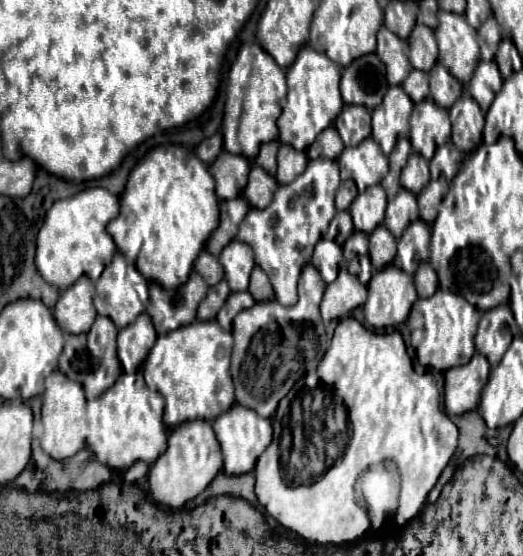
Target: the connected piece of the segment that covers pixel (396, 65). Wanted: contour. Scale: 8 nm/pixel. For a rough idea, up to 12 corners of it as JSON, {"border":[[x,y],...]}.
{"border":[[381,26],[375,54],[387,82],[401,84],[411,70],[409,44]]}

